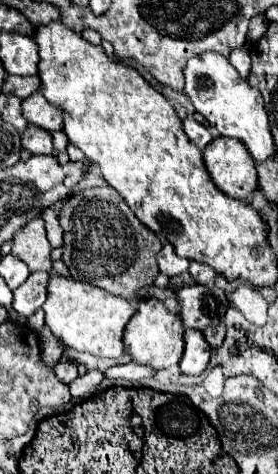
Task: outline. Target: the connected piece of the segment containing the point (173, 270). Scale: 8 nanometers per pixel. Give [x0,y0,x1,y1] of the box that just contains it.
[157,243,189,277]

